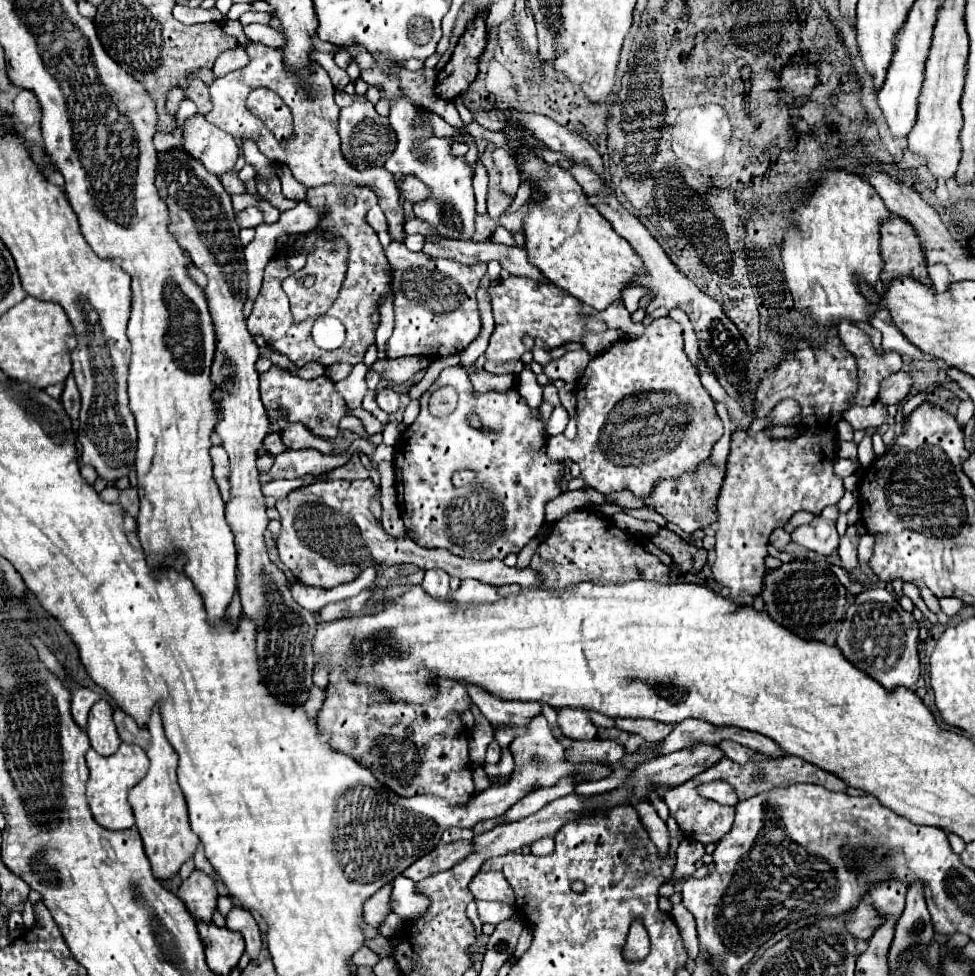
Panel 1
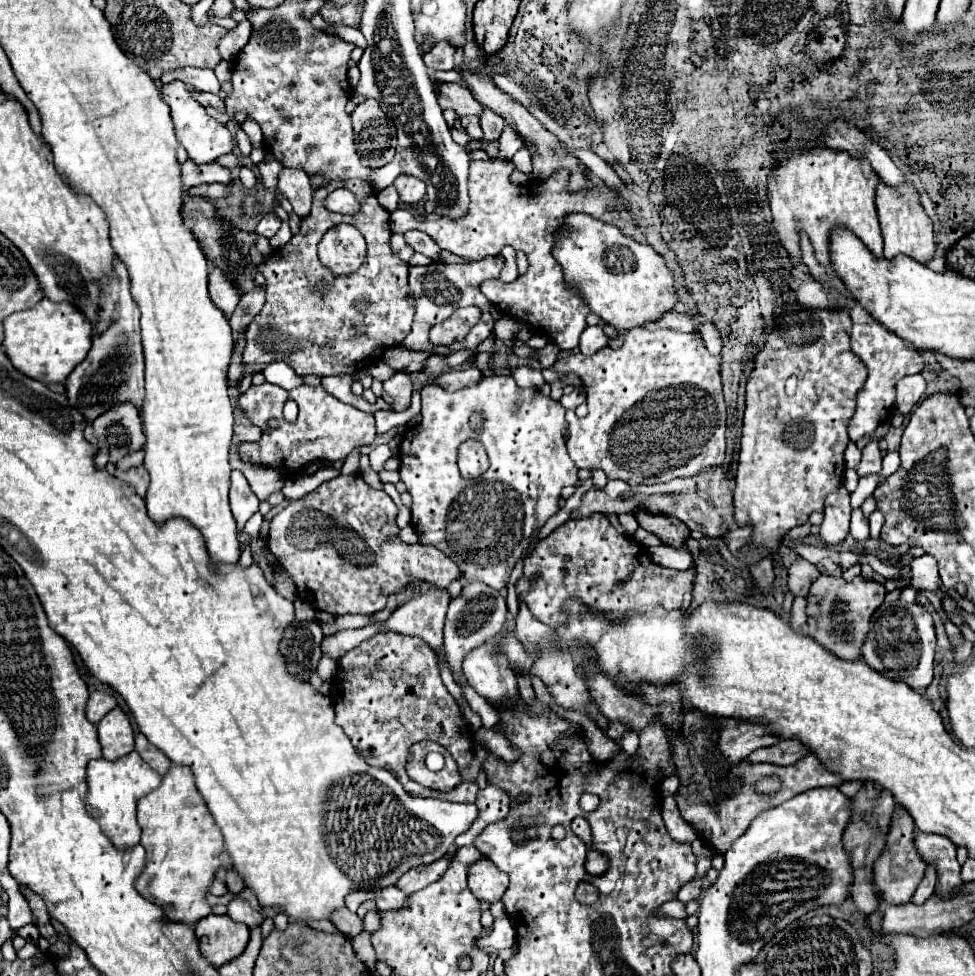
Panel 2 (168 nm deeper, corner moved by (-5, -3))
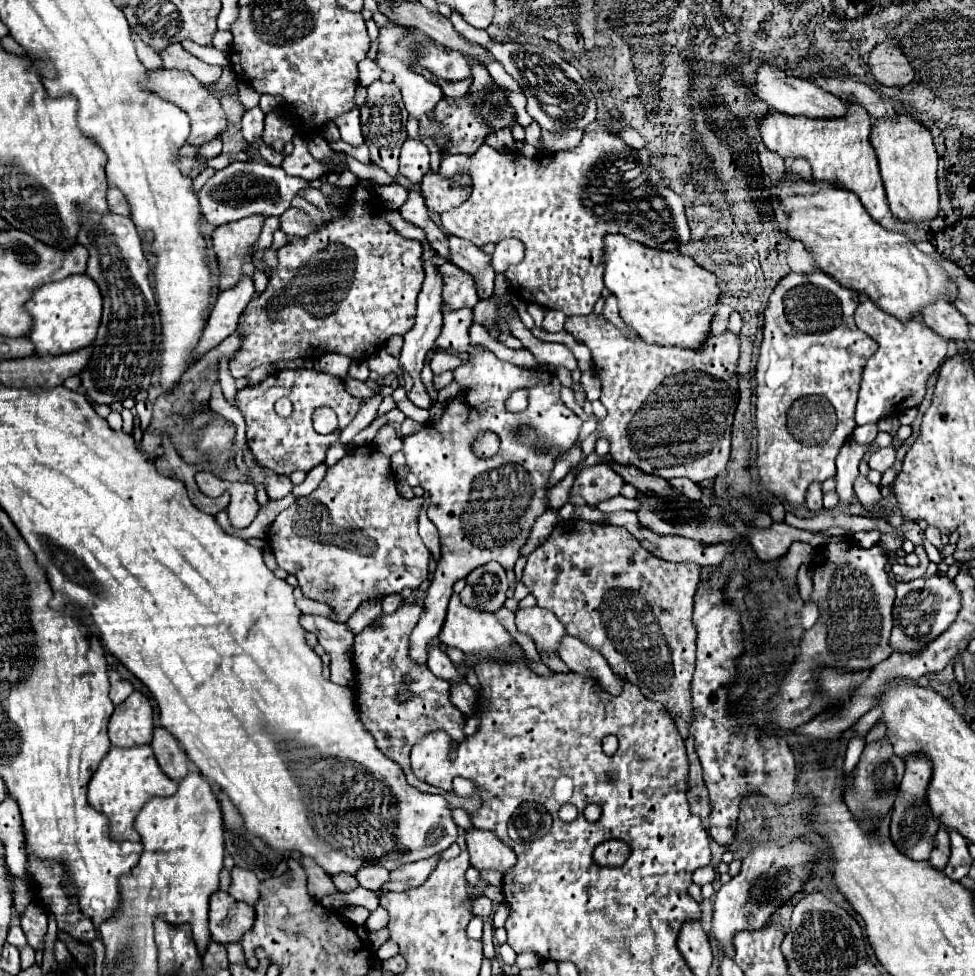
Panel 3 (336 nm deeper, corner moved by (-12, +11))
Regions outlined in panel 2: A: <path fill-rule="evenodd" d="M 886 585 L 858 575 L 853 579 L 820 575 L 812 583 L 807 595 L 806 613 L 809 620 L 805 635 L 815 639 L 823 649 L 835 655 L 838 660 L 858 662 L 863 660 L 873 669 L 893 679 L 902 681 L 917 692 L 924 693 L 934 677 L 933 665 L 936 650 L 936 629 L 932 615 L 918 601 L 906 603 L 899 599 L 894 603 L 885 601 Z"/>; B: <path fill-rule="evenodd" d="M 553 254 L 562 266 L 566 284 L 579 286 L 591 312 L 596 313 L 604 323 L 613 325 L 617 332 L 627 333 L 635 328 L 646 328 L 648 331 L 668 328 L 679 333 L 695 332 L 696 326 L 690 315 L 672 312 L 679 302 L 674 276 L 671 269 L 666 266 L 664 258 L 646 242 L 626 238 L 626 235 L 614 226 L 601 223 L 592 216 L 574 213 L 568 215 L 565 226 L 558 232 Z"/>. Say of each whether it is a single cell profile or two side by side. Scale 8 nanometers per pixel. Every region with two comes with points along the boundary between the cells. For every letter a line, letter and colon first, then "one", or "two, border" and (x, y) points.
A: two, border (884, 600), (869, 620), (869, 631), (861, 648), (863, 659)
B: two, border (671, 311), (669, 310), (660, 319), (651, 320), (644, 327)

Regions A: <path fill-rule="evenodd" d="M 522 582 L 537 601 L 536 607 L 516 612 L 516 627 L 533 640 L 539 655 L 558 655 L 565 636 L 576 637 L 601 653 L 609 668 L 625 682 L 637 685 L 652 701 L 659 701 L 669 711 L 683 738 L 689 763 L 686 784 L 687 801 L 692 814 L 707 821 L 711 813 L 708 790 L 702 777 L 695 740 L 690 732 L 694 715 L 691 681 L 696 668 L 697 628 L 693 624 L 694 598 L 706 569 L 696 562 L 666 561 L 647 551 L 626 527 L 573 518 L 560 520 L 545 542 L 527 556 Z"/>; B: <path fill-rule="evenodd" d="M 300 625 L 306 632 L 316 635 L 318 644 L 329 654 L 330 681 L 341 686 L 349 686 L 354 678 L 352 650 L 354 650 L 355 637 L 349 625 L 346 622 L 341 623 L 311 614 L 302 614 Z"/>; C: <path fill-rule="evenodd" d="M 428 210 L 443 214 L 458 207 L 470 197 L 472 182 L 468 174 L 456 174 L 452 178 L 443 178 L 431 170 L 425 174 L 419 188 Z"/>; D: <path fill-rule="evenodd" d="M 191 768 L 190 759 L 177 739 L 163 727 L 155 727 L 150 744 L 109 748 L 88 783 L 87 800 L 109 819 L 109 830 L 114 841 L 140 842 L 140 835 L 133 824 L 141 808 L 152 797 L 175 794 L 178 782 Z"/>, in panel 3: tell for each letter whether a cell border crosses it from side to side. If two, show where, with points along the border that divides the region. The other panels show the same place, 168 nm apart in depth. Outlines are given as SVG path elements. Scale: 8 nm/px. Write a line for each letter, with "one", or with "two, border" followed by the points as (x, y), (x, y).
A: two, border (537, 606), (547, 608), (568, 634)
B: one
C: one
D: two, border (150, 744), (158, 766), (177, 782)

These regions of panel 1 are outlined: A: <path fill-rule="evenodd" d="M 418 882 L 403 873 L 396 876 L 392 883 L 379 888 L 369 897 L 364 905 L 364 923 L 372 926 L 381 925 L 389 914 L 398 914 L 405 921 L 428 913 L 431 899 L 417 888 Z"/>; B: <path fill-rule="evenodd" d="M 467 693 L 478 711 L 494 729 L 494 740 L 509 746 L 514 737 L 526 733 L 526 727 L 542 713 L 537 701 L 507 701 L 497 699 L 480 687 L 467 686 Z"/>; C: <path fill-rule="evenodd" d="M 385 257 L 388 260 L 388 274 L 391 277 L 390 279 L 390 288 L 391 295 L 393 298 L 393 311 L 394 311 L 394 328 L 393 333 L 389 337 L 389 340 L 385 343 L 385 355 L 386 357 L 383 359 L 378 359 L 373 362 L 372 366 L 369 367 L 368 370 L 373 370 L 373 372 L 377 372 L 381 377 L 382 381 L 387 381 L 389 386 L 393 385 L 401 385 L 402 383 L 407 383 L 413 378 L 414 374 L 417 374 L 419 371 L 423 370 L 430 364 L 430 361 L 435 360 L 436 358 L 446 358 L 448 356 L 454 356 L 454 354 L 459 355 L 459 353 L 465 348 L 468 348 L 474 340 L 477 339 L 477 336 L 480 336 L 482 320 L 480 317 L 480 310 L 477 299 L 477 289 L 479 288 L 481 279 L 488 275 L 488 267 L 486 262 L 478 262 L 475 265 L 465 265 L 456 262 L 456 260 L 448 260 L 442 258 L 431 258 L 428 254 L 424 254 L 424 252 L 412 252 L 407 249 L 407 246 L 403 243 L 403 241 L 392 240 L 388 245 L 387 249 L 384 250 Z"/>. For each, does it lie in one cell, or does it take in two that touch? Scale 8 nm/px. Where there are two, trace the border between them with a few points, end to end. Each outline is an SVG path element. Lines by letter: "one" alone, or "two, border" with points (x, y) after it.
A: two, border (392, 883), (389, 901), (389, 907), (392, 912)
B: two, border (525, 727), (497, 727), (494, 730)
C: two, border (385, 357), (423, 355), (430, 360)

